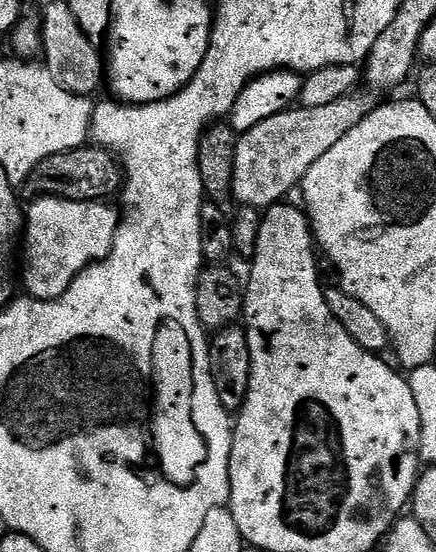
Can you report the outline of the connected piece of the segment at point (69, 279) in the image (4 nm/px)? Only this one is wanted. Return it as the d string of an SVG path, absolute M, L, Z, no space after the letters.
M40 196L35 199L32 207L27 207L22 227L22 246L24 242L24 286L27 297L37 298L45 302L54 300L66 292L78 275L92 265L100 262L112 250L112 237L120 225L121 215L107 201L75 202L65 198L49 198Z

